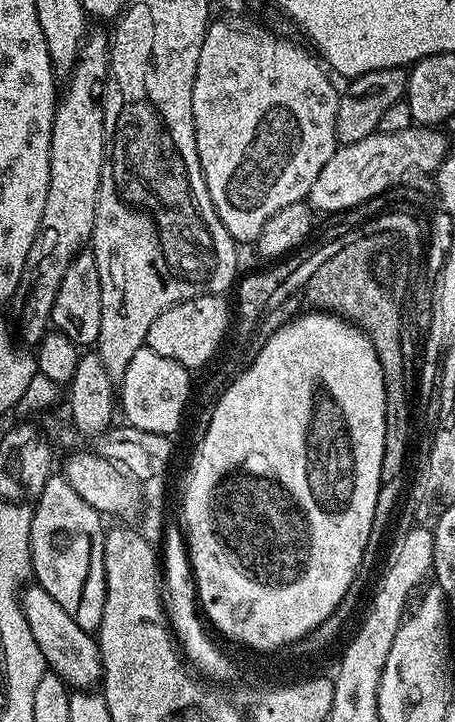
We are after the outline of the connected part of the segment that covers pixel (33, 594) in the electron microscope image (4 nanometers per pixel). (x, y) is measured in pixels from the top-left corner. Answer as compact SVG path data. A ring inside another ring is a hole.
M32 582L21 591L19 597L20 609L24 612L26 626L30 626L30 634L34 634L34 642L38 642L38 650L42 650L45 665L56 672L68 683L72 690L92 690L101 683L100 645L93 633L82 630L46 590Z

